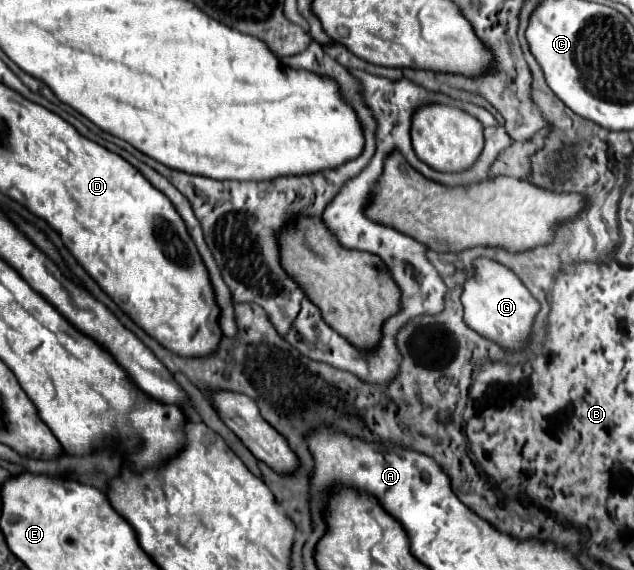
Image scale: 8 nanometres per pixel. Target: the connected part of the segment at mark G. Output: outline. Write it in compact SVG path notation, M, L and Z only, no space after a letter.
M484 256L476 258L472 264L474 264L474 274L466 278L460 296L464 306L464 322L482 336L498 344L504 344L510 350L524 348L530 336L534 316L540 308L538 302L532 298L528 288L510 268Z

